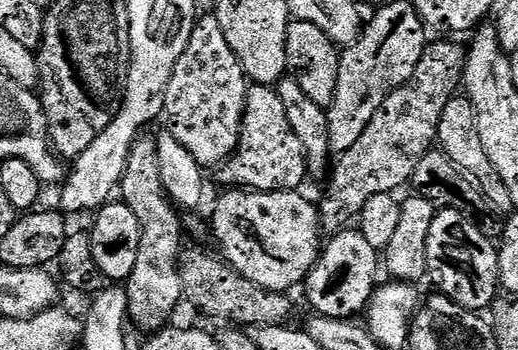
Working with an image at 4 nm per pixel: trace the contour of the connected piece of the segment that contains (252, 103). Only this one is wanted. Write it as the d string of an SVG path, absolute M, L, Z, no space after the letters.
M252 85L248 88L244 120L240 126L240 144L236 152L219 168L221 188L247 189L253 191L295 191L303 188L304 179L308 175L308 159L304 156L304 146L298 137L294 137L294 129L290 129L290 121L286 121L286 109L282 109L282 101L275 89Z

